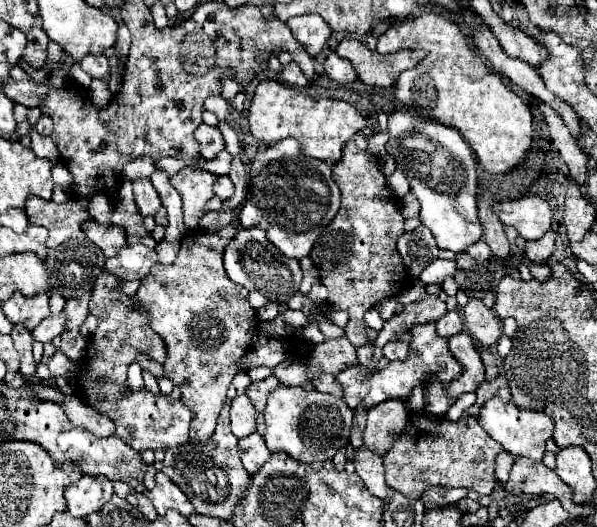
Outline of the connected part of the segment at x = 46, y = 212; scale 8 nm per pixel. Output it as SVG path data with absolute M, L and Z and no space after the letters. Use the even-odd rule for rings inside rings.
M29 197L25 203L25 209L31 223L37 223L49 229L49 239L47 239L49 249L55 249L63 241L71 239L75 233L79 233L81 225L89 219L85 203L75 199L63 205L57 205L53 201Z

